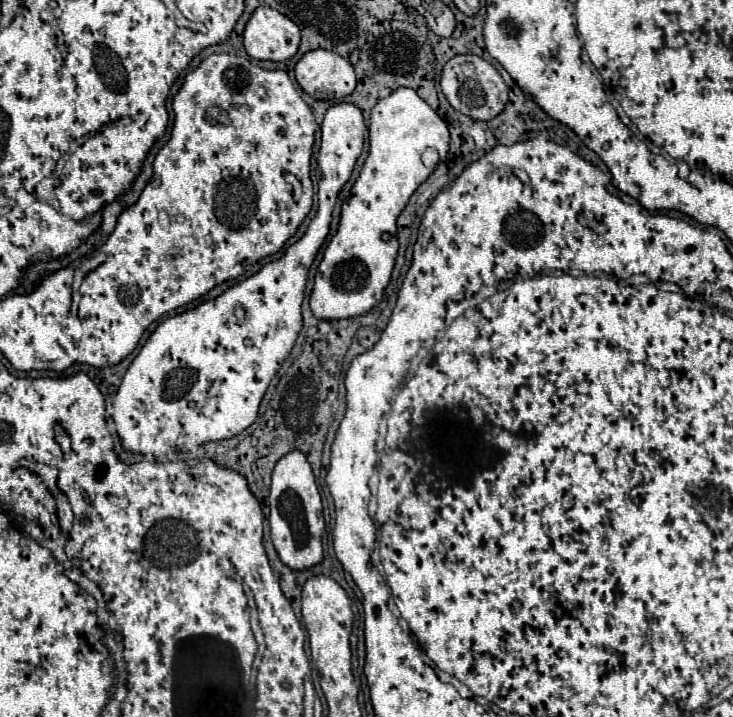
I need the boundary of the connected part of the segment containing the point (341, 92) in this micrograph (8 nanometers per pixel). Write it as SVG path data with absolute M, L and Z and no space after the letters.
M328 49L304 53L294 71L302 91L314 99L342 99L356 87L352 65Z

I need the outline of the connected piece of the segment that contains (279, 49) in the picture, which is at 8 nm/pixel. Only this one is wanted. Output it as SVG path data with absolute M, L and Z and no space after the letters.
M258 7L244 29L244 49L258 61L286 61L296 55L300 29L272 7Z

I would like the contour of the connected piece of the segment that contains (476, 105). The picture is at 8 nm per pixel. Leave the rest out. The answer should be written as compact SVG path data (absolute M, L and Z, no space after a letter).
M472 53L456 55L444 65L440 87L442 87L448 103L456 111L460 111L472 119L478 119L478 121L488 121L488 119L496 117L508 101L508 87L506 87L504 79L500 77L500 73L488 61L484 61L482 57L472 55Z

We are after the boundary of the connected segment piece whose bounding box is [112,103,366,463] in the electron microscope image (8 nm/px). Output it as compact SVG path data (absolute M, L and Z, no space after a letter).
M352 103L332 105L326 111L320 129L322 145L318 153L318 169L322 173L322 179L318 181L318 211L316 217L310 221L310 227L294 245L286 249L280 259L266 263L258 273L254 273L246 281L236 283L234 287L228 287L216 299L204 301L190 311L168 317L154 329L154 333L148 337L148 341L128 367L116 393L112 417L124 449L142 453L144 460L149 462L186 461L194 457L196 449L202 443L238 435L256 421L266 387L276 375L280 363L292 351L292 345L302 329L300 305L304 299L308 269L330 231L332 209L338 191L350 179L354 163L364 147L366 123L360 109Z

